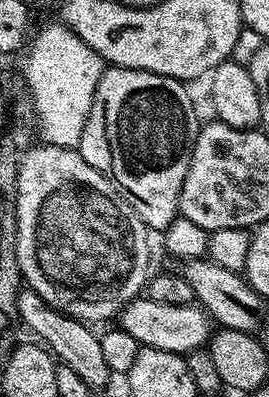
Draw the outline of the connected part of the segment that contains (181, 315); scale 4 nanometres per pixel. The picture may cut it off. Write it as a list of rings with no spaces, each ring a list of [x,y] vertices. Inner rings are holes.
[[[140,295],[130,302],[118,316],[118,327],[126,331],[140,346],[145,349],[170,351],[187,355],[196,349],[203,349],[212,340],[214,322],[208,310],[199,304],[171,305],[170,303],[154,303],[147,295]]]

